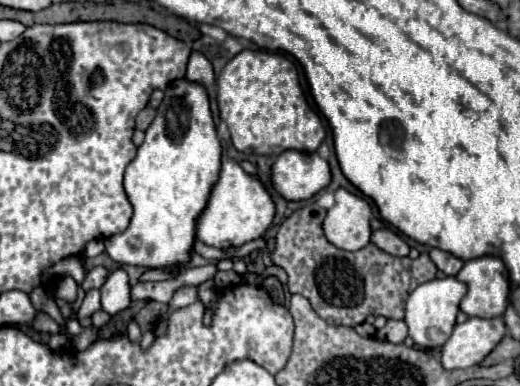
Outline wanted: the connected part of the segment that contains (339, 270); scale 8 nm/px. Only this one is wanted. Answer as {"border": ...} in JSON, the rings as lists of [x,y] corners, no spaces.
{"border":[[[308,204],[292,212],[292,216],[280,224],[276,234],[276,248],[270,258],[274,264],[288,272],[290,294],[302,294],[308,298],[316,314],[332,326],[358,326],[370,314],[402,320],[408,294],[418,284],[436,278],[436,264],[428,254],[420,254],[418,260],[390,256],[372,242],[358,252],[340,250],[324,238],[324,216],[324,208],[318,204]]]}

